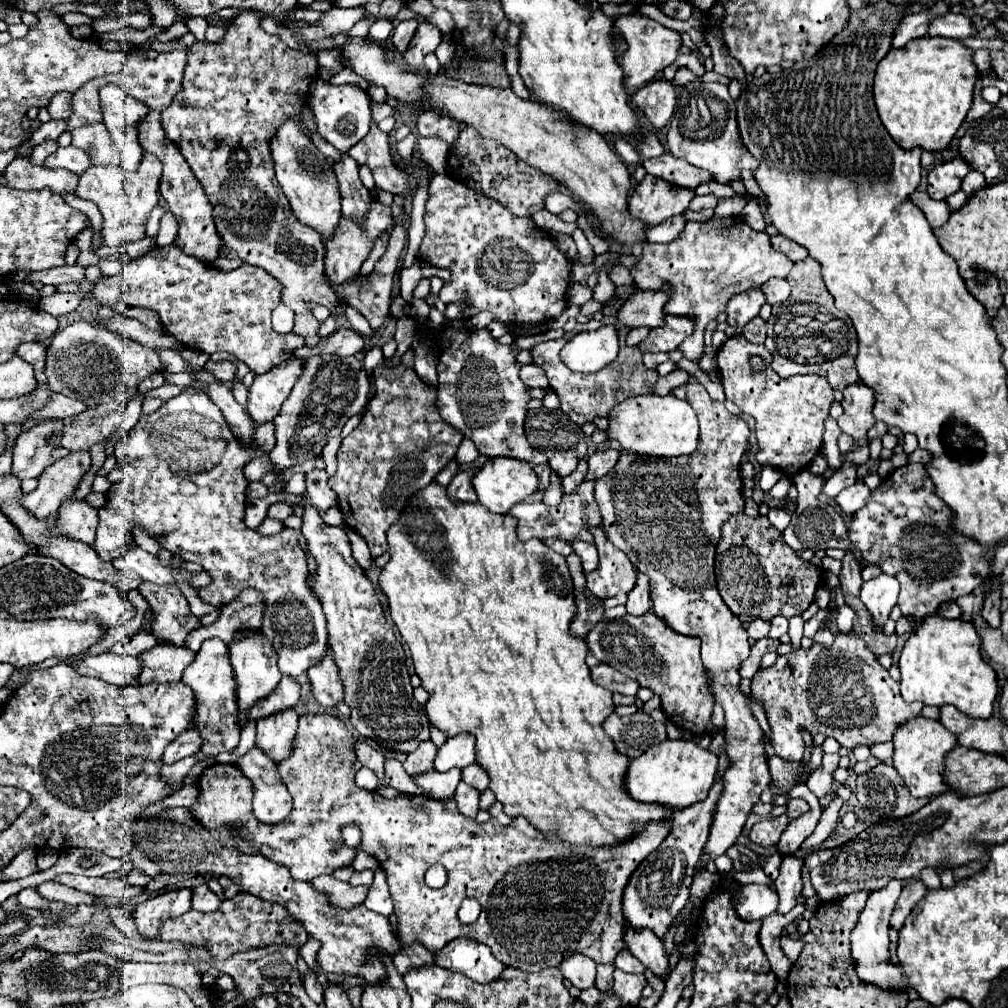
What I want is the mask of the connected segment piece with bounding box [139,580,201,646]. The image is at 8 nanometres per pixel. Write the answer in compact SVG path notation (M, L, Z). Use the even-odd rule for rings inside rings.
M143 580L139 592L149 600L151 610L155 612L153 634L157 638L169 640L175 646L184 646L184 641L195 628L201 626L199 618L191 614L189 604L175 584L153 584Z

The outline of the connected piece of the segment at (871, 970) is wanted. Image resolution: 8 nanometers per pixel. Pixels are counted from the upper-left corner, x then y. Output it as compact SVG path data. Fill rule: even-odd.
M893 880L893 884L887 884L887 888L871 892L865 908L859 912L859 922L851 934L851 958L853 958L857 976L863 982L875 984L877 988L881 988L885 992L905 992L907 990L907 980L901 974L901 970L897 966L893 966L891 954L889 954L889 918L893 914L901 888L903 888L903 884L897 884L897 880Z

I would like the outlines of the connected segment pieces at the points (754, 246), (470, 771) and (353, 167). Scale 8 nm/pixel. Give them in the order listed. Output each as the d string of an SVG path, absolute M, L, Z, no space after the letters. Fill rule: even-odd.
M713 216L707 222L687 222L683 232L667 244L647 242L641 260L631 268L631 276L641 288L661 288L663 280L667 280L673 288L669 304L665 306L667 312L697 316L697 332L679 348L685 358L695 360L703 356L705 326L727 310L727 302L733 294L759 288L773 276L785 278L791 268L793 262L773 248L767 232L757 232L739 218Z
M473 762L469 768L463 770L463 780L465 780L469 786L477 788L479 792L483 792L483 790L489 786L489 776L487 776L487 772L485 772L477 762Z
M341 152L341 160L333 164L333 172L337 176L339 192L341 192L343 216L351 220L361 220L371 200L371 192L361 184L357 170L359 164L347 152Z

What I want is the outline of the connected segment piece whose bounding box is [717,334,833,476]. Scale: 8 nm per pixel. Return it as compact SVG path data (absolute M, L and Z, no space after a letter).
M743 334L727 338L727 342L717 350L717 374L727 400L737 404L741 412L751 414L757 422L755 436L759 452L755 454L755 460L759 464L779 468L787 476L795 476L821 452L833 390L827 380L817 374L781 378L771 366L767 366L763 372L753 372L749 368L751 354L763 356L767 364L773 360L773 354L765 348L765 344L751 344Z

